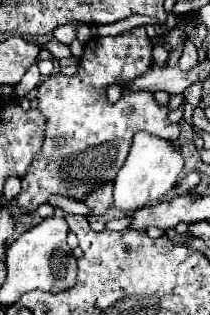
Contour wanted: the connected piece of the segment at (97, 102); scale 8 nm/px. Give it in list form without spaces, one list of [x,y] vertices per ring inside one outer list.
[[[134,27],[116,37],[92,37],[78,59],[78,73],[66,77],[50,75],[38,87],[38,109],[46,113],[48,127],[40,153],[34,157],[16,205],[34,211],[52,195],[82,199],[100,183],[112,179],[132,145],[136,131],[146,131],[162,139],[178,139],[180,127],[170,123],[168,105],[156,103],[150,91],[124,91],[118,103],[108,105],[106,89],[110,85],[126,87],[128,81],[144,75],[152,67],[152,41],[144,27]]]

